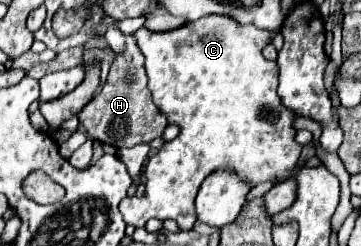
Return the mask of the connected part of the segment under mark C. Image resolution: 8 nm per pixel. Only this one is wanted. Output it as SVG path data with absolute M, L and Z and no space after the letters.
M206 16L188 26L172 32L150 32L140 28L134 32L134 40L146 58L148 88L154 96L156 106L168 116L170 124L178 124L180 136L172 142L164 142L160 152L148 160L146 184L142 196L124 198L120 202L120 212L126 224L144 226L150 218L176 220L182 230L192 230L197 215L194 200L202 180L222 166L230 166L240 178L250 184L260 184L266 180L286 180L294 174L296 162L300 158L302 146L294 142L296 130L292 128L294 114L278 102L276 82L278 66L262 56L262 48L270 44L276 32L260 30L256 26L238 26L226 16Z

